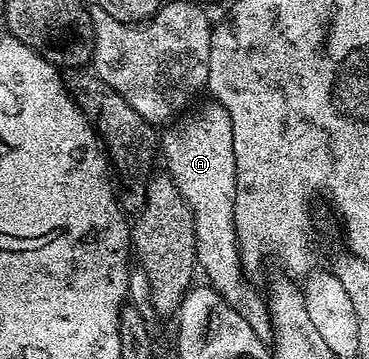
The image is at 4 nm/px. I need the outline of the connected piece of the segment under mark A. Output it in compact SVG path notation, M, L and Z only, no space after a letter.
M215 100L208 101L208 104L202 104L196 108L191 107L188 111L185 111L182 115L179 115L174 121L171 121L166 127L166 131L161 133L160 136L160 154L162 157L162 162L165 162L166 172L172 183L178 188L179 192L188 202L188 207L192 210L192 215L195 220L195 248L196 248L196 261L197 267L203 272L205 272L208 279L207 283L209 286L221 296L228 304L232 305L240 315L247 321L250 328L255 328L256 326L272 326L272 316L269 310L269 305L266 303L265 297L258 294L257 290L246 280L244 274L246 275L246 270L243 265L243 259L240 256L240 246L237 244L237 230L236 224L234 222L234 206L237 200L237 164L234 159L234 136L233 136L233 125L230 123L229 113L226 112L223 105Z

